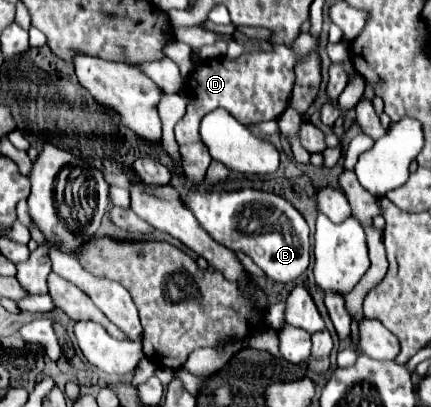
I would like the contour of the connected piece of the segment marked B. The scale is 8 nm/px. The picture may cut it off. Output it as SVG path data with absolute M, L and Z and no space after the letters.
M243 188L239 192L191 192L187 196L187 200L183 200L183 202L185 202L185 206L189 206L193 210L193 214L197 216L201 226L209 232L209 236L215 242L221 242L229 250L245 252L247 256L253 258L253 262L259 268L263 268L263 272L269 278L273 278L277 282L291 282L307 270L309 258L311 258L309 256L309 226L307 226L305 218L301 216L301 212L283 196L279 196L275 192Z

